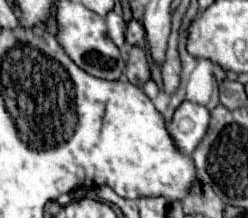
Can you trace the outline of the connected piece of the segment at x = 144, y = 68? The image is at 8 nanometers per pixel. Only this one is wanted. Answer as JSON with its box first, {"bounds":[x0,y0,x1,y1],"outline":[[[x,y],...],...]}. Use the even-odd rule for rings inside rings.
{"bounds":[126,45,150,85],"outline":[[[132,45],[130,53],[128,53],[128,63],[126,63],[126,77],[130,83],[134,85],[144,85],[144,81],[148,81],[150,71],[148,71],[148,59],[146,59],[146,51],[140,45]]]}

